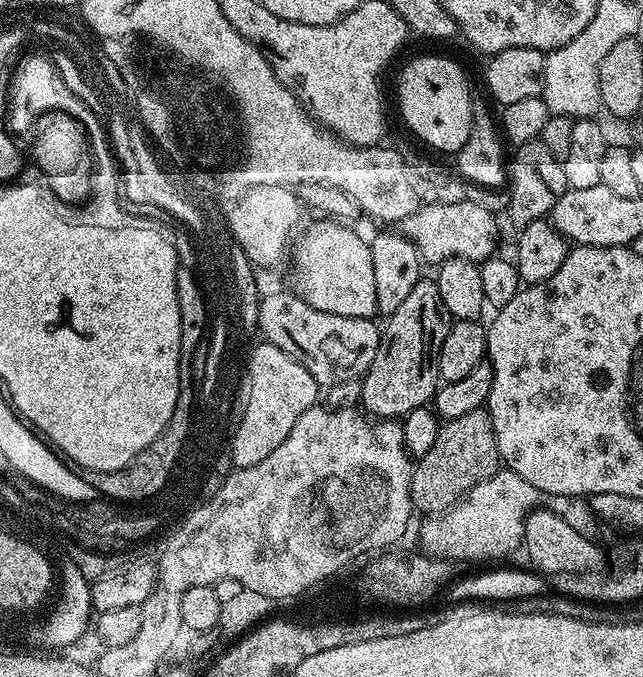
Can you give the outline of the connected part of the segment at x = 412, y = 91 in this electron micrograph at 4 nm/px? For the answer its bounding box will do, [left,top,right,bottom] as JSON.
[400,56,474,154]

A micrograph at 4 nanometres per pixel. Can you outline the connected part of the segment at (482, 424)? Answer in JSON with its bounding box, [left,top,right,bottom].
[412,408,501,513]

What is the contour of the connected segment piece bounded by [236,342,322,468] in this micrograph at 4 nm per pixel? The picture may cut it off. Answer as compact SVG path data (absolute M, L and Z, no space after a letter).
M267 342L252 352L252 357L246 364L246 375L250 378L250 399L248 410L242 414L237 436L236 458L241 468L258 466L262 458L270 458L282 442L286 442L286 434L294 430L294 422L306 414L306 410L317 407L316 395L321 395L321 385L302 366L302 362L294 362L286 350L278 350L278 346Z

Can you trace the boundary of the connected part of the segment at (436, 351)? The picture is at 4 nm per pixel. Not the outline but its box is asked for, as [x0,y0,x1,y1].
[360,278,454,418]

